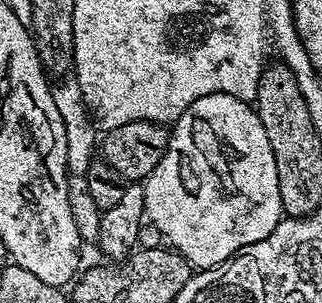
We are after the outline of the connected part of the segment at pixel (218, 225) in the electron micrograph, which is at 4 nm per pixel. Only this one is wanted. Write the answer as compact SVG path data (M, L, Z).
M209 93L209 97L197 97L185 113L176 119L167 136L167 148L165 157L149 173L147 179L142 180L143 196L145 197L145 219L148 224L152 223L166 242L180 255L187 258L187 262L195 269L206 269L208 267L222 267L228 259L239 254L243 248L253 245L257 241L265 241L273 229L277 229L280 219L284 218L283 206L281 205L281 189L277 189L277 161L273 161L273 149L269 146L269 137L265 134L265 125L261 125L261 117L255 111L254 106L246 99L238 99L229 93Z

